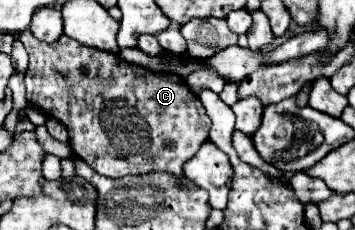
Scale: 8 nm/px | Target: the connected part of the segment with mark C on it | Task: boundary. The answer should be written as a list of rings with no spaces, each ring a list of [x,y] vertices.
[[[23,30],[19,40],[29,54],[29,70],[25,74],[27,102],[39,108],[45,116],[53,116],[65,124],[73,154],[85,160],[95,172],[109,178],[147,172],[171,172],[181,176],[183,164],[199,150],[203,142],[207,142],[211,120],[203,104],[199,104],[199,98],[177,76],[169,76],[165,72],[151,74],[151,70],[125,62],[117,54],[83,46],[65,34],[57,42],[45,44],[29,30]]]

